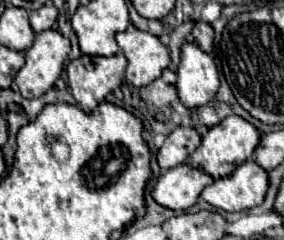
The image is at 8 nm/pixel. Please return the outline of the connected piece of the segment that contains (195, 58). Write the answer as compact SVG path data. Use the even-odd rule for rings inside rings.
M184 43L182 61L178 65L178 97L184 107L198 109L210 103L220 87L218 69L214 59L200 51L194 43Z

